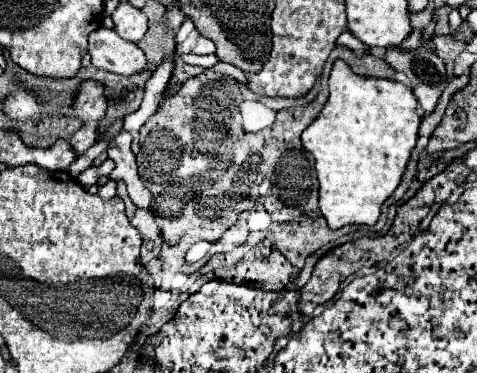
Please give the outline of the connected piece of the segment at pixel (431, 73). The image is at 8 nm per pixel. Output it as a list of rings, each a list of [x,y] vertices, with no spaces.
[[[425,30],[421,46],[413,52],[399,52],[397,48],[389,48],[383,58],[393,70],[403,72],[413,82],[413,92],[425,114],[431,114],[437,108],[439,96],[447,86],[443,60],[425,48],[429,44],[429,36],[431,30]]]

